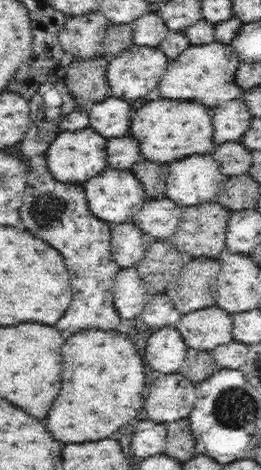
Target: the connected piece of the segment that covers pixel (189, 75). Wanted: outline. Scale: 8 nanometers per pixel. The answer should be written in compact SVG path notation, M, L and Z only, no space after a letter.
M218 42L204 44L203 46L190 46L186 52L182 52L180 58L174 62L169 61L168 70L160 80L160 96L172 98L172 100L194 100L202 102L204 106L218 106L218 102L228 102L234 98L240 98L244 92L236 83L235 77L240 61L231 46L224 46Z

